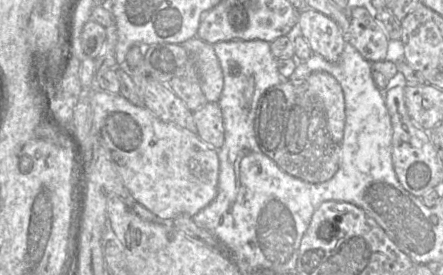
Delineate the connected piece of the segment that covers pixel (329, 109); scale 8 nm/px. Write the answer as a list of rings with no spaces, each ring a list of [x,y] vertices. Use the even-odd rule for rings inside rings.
[[[313,72],[306,78],[312,92],[322,101],[327,128],[334,142],[340,144],[345,128],[345,102],[338,81],[327,72]]]

